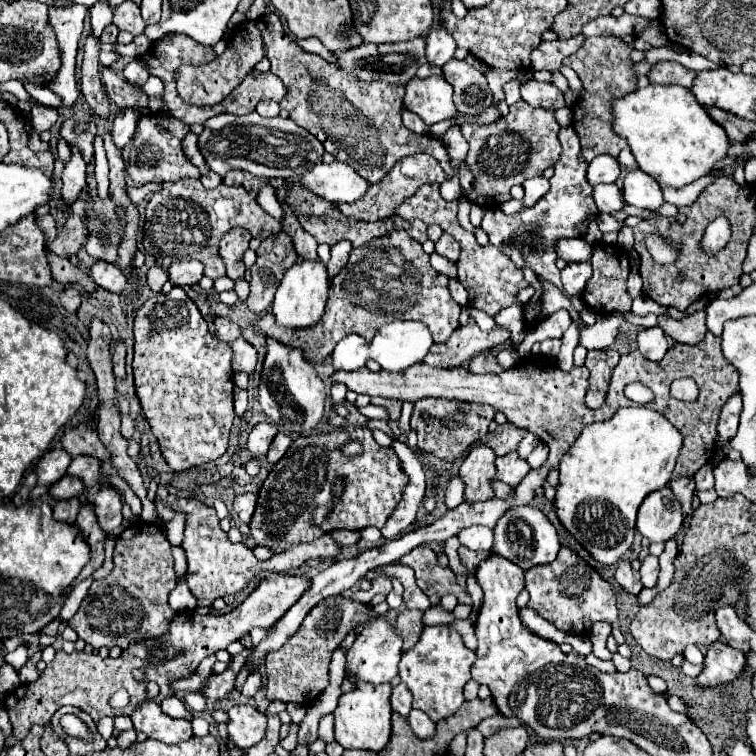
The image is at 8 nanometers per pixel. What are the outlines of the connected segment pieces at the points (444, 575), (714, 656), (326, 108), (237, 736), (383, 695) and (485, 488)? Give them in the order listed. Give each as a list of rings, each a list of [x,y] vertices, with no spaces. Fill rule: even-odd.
[[[415,548],[407,556],[401,558],[401,564],[407,564],[415,570],[415,580],[417,586],[429,596],[431,604],[439,604],[441,596],[445,594],[455,594],[459,604],[469,604],[471,606],[471,596],[463,586],[457,584],[455,574],[449,568],[439,566],[437,554],[431,548]]]
[[[715,642],[707,648],[703,670],[695,678],[697,686],[703,688],[717,688],[735,682],[745,668],[745,654],[727,646],[725,642]]]
[[[273,12],[257,18],[257,28],[261,30],[267,46],[271,72],[279,76],[287,88],[281,108],[289,112],[295,124],[319,138],[325,152],[333,154],[335,160],[353,166],[359,176],[377,184],[387,176],[395,162],[405,156],[425,152],[439,160],[447,178],[455,176],[441,140],[427,134],[415,134],[403,126],[403,86],[391,86],[387,82],[355,82],[353,78],[347,78],[347,74],[343,74],[335,64],[329,64],[317,54],[299,50],[297,42],[285,34],[279,16]]]
[[[233,706],[227,714],[227,734],[237,748],[251,748],[263,738],[267,718],[259,710],[253,706]]]
[[[353,678],[353,684],[355,684],[355,690],[341,694],[339,704],[333,712],[333,716],[335,716],[335,740],[343,748],[379,752],[379,750],[383,750],[383,746],[387,746],[389,736],[391,736],[391,704],[389,704],[391,684],[373,686],[367,682],[359,682],[357,678]]]
[[[481,444],[469,450],[467,458],[459,468],[459,478],[465,484],[465,502],[485,502],[495,498],[493,482],[497,480],[495,474],[495,452]]]

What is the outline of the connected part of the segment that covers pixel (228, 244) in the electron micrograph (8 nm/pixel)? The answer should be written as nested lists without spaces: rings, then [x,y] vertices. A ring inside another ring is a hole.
[[[231,228],[219,244],[219,254],[225,262],[227,268],[227,276],[237,280],[245,274],[245,266],[243,266],[243,252],[249,248],[249,240],[251,234],[243,228]]]

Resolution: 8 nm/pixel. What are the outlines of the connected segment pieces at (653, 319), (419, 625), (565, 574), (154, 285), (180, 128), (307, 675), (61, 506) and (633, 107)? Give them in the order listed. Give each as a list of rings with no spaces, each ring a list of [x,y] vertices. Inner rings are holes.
[[[632,312],[624,314],[625,319],[632,324],[642,326],[643,328],[650,328],[657,325],[657,316],[649,314],[645,317],[634,315]]]
[[[403,608],[395,620],[395,626],[397,626],[399,634],[403,636],[403,650],[409,650],[411,646],[417,644],[421,632],[423,632],[423,612]]]
[[[565,546],[551,564],[535,566],[525,572],[525,588],[529,592],[527,608],[535,610],[539,616],[569,634],[587,634],[593,622],[605,620],[611,624],[619,616],[615,588]]]
[[[153,266],[149,272],[147,272],[147,284],[153,292],[161,292],[161,286],[167,282],[167,272],[161,268],[161,266]]]
[[[147,114],[141,116],[137,122],[137,132],[135,136],[127,142],[123,148],[123,160],[125,160],[125,170],[135,180],[137,184],[147,184],[147,182],[175,182],[181,178],[199,178],[197,166],[193,166],[181,148],[183,138],[189,134],[189,126],[185,122],[179,122],[173,116],[167,114]]]
[[[349,594],[331,596],[321,600],[301,622],[295,636],[289,638],[277,652],[269,652],[265,658],[265,690],[269,700],[295,702],[295,704],[313,704],[319,694],[325,692],[325,676],[329,670],[331,654],[349,630],[359,628],[361,620],[369,620],[369,608],[351,600]]]
[[[79,498],[59,500],[59,502],[53,506],[53,518],[55,518],[55,520],[61,520],[61,522],[69,522],[69,524],[71,524],[71,522],[75,522],[79,508],[81,508]]]
[[[649,84],[637,88],[625,98],[611,104],[613,132],[627,140],[639,168],[653,176],[659,184],[683,188],[705,176],[729,148],[725,130],[713,122],[705,108],[695,102],[691,90],[681,86]]]

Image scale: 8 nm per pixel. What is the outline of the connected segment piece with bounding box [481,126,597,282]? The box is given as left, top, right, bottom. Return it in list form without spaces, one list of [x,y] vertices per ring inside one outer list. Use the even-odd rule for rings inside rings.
[[[567,126],[567,128],[561,128],[559,132],[559,142],[563,146],[563,152],[553,166],[555,174],[549,180],[551,182],[549,192],[535,206],[531,206],[529,210],[521,210],[513,216],[503,214],[499,208],[489,208],[481,222],[481,228],[487,232],[489,242],[493,246],[503,250],[503,254],[507,254],[519,268],[529,266],[535,270],[535,274],[541,280],[547,280],[547,282],[555,282],[555,268],[557,268],[555,242],[561,238],[581,238],[587,232],[589,220],[593,218],[593,214],[597,214],[595,202],[593,202],[593,188],[585,178],[587,162],[583,162],[581,158],[579,138],[571,128],[573,126]],[[529,228],[531,228],[533,240],[529,240]]]

